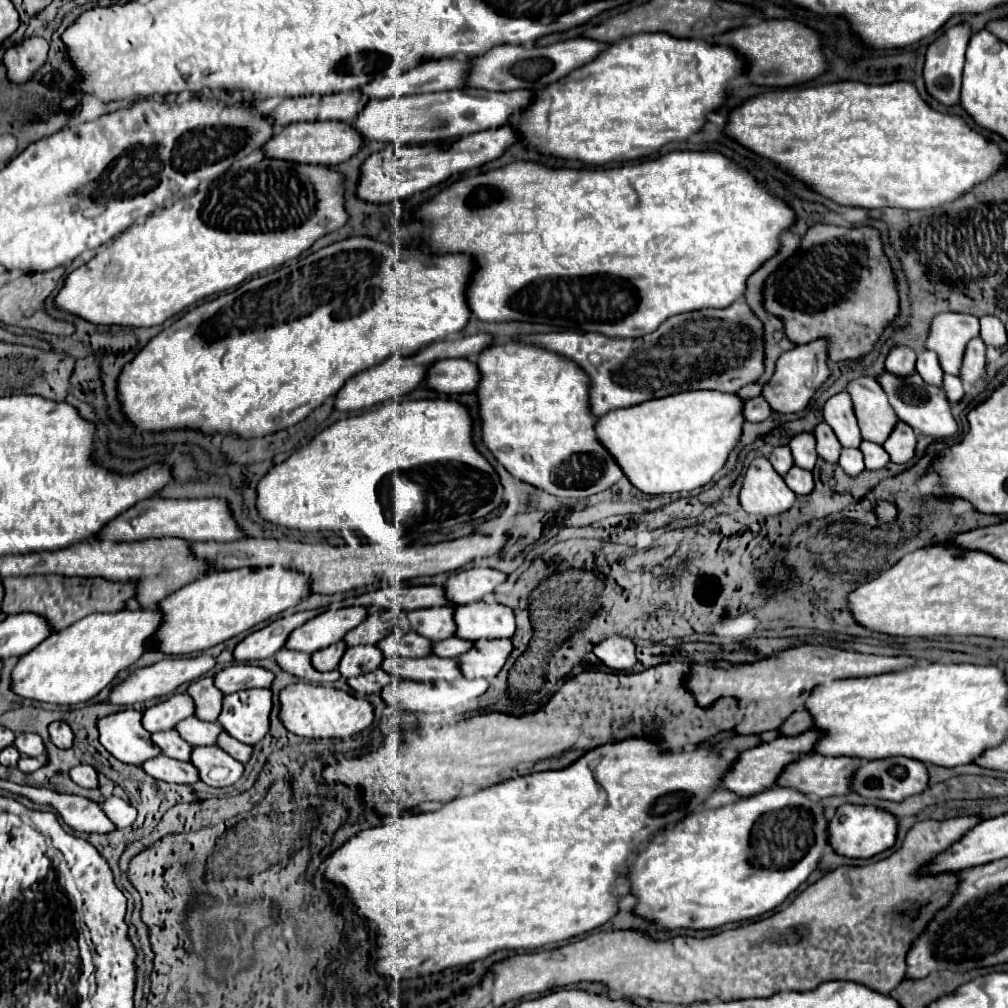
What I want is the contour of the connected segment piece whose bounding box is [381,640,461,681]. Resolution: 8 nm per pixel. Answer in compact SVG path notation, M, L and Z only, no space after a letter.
M443 641L431 642L431 655L423 659L403 659L403 657L387 657L381 663L381 669L387 671L393 677L399 679L415 679L415 681L451 681L461 677L459 663L457 659L441 659L435 657L433 653L433 643L443 643Z

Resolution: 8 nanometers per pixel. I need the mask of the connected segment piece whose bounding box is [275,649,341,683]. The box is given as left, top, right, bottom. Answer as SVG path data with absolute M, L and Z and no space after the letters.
M289 649L277 651L275 653L275 663L283 671L287 671L287 673L303 679L303 681L311 681L311 683L333 683L341 677L337 671L327 671L327 673L315 671L313 665L311 665L309 655L299 653L299 651L289 651Z

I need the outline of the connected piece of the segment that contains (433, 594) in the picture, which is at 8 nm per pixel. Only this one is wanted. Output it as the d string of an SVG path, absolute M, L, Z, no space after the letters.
M435 585L411 587L411 611L425 607L441 607L441 605L451 605L445 599L443 587L435 587Z

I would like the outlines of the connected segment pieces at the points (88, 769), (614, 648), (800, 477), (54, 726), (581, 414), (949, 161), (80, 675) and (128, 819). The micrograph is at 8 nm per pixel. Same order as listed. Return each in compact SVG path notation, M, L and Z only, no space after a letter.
M77 765L69 771L71 781L81 787L97 787L97 771L91 765Z
M611 635L593 647L593 653L613 671L631 669L637 663L635 643L623 635Z
M791 467L787 471L787 475L783 477L783 481L787 483L787 487L795 493L795 495L809 495L815 487L815 481L813 481L813 473L807 471L807 469L801 469L801 467Z
M55 721L49 725L49 735L55 747L69 749L73 745L73 731L65 721Z
M509 341L481 351L477 359L477 369L481 375L477 385L477 401L483 445L493 453L497 463L515 479L555 497L585 499L611 487L623 477L615 459L607 455L607 449L595 437L593 427L597 417L589 411L587 405L589 377L575 363L545 349Z
M839 81L813 87L789 87L789 89L765 91L765 93L759 93L755 97L749 97L743 105L735 107L733 111L729 111L729 119L727 119L725 127L723 127L723 135L733 139L733 141L737 141L739 145L749 149L751 153L755 153L755 155L759 155L763 159L769 159L781 171L785 171L787 175L799 179L805 187L809 187L811 191L815 191L815 193L819 193L819 195L823 195L823 197L827 197L831 201L835 201L837 205L863 207L863 209L881 209L881 207L929 209L929 207L941 207L941 205L945 205L949 201L959 199L965 191L973 189L973 185L977 185L977 183L989 179L991 175L995 175L997 169L1005 161L1003 153L997 149L995 143L985 141L977 131L967 127L961 117L933 111L919 97L917 89L911 83L905 83L905 81L897 81L897 83L889 83L889 85L867 85L867 83L859 81Z
M155 609L87 615L19 657L11 671L11 691L21 699L35 699L39 703L67 707L85 703L107 687L119 671L127 671L147 651L147 641L153 637L159 623L161 615Z
M107 797L103 803L101 803L105 815L115 823L117 829L123 829L123 827L129 827L135 817L137 817L137 809L131 807L127 801L119 799L119 797Z

